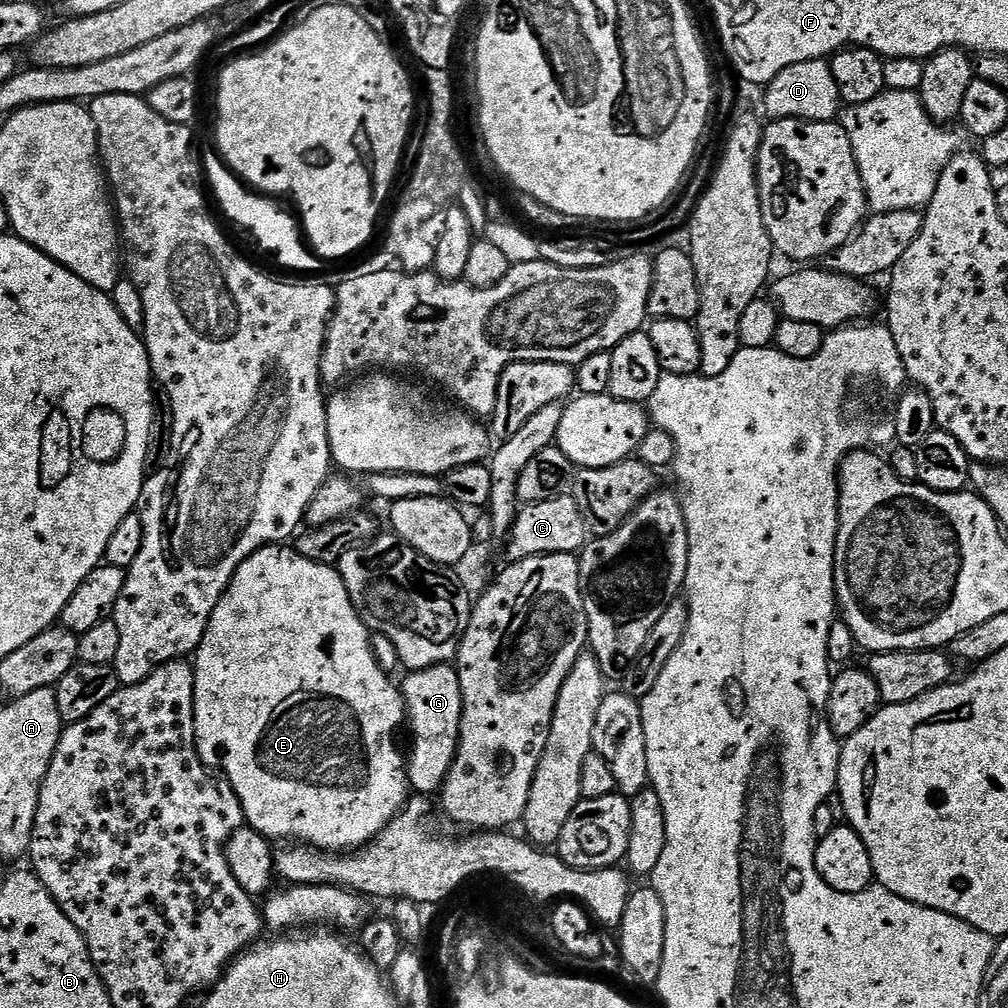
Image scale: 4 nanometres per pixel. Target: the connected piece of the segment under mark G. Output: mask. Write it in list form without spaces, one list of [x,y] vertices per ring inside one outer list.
[[[451,663],[418,668],[409,671],[407,675],[404,684],[402,680],[402,691],[406,709],[406,724],[407,727],[412,727],[412,757],[407,757],[406,760],[408,786],[413,793],[419,794],[421,797],[429,798],[428,796],[432,795],[435,797],[443,789],[460,745],[460,727],[464,717],[462,686],[456,669]]]

